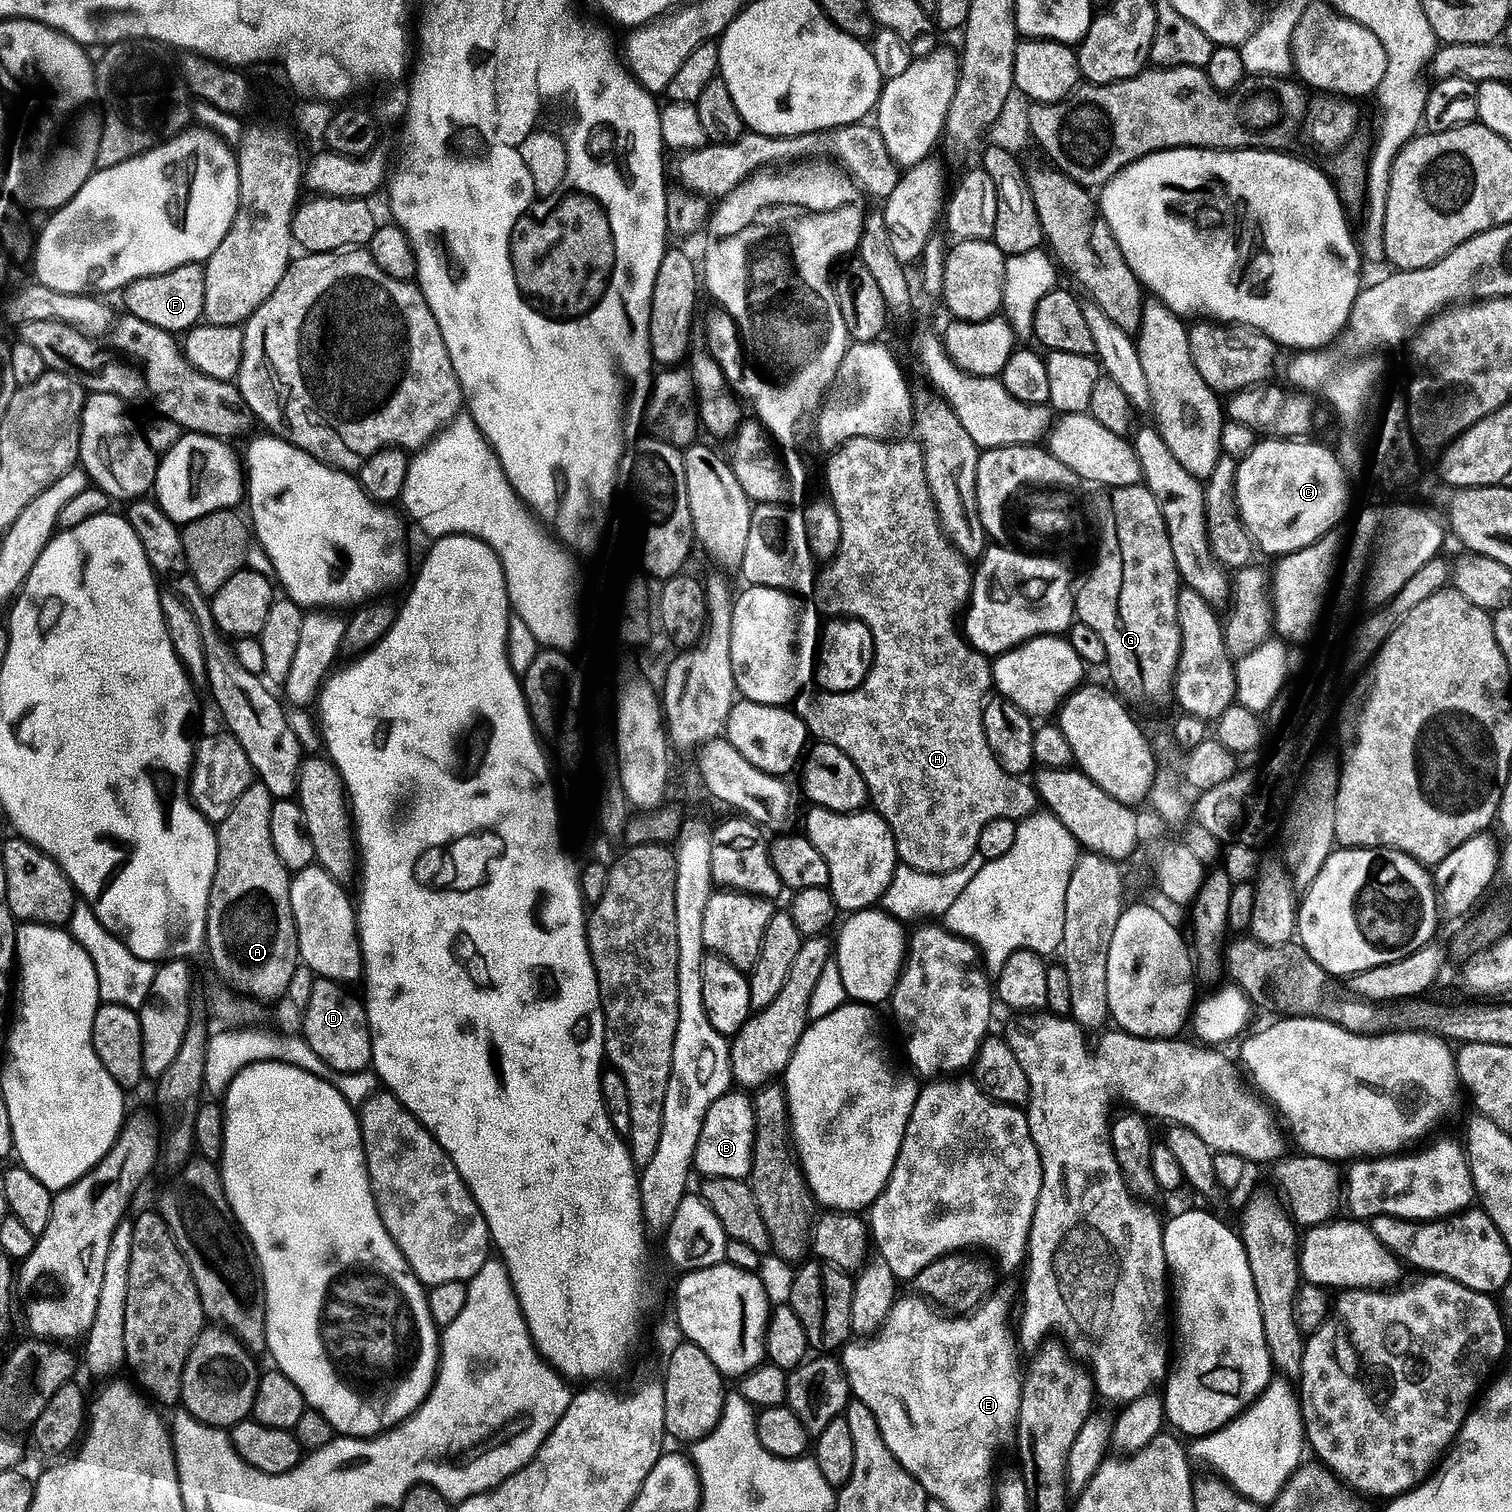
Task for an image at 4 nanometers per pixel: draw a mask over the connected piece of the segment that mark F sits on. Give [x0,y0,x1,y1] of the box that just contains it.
[123,264,206,334]

